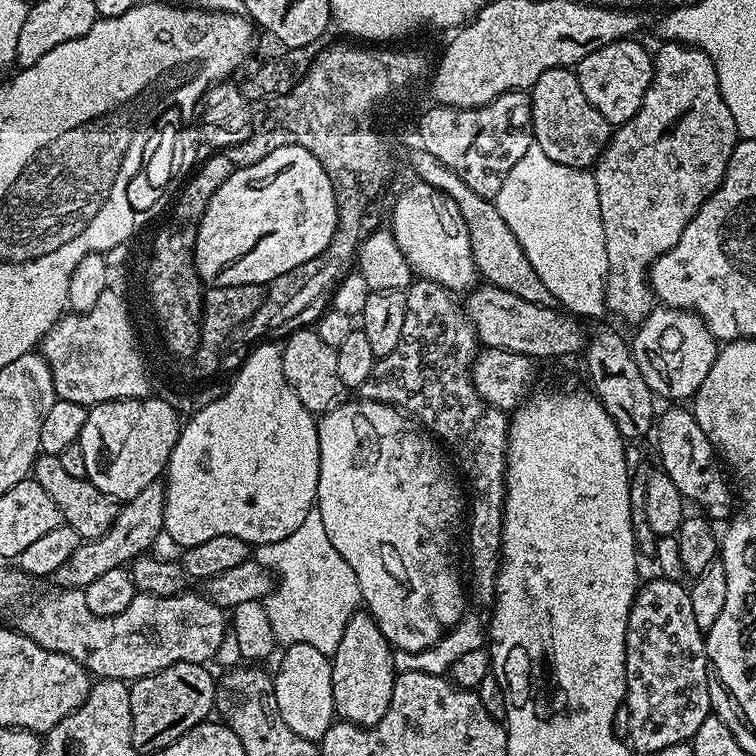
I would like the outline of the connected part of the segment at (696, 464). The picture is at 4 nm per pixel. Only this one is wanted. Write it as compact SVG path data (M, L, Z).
M668 406L668 408L659 413L658 419L654 424L654 437L656 436L656 448L660 451L659 467L666 474L670 474L670 479L674 481L674 486L678 486L678 490L683 494L685 501L689 505L697 504L699 511L707 516L713 522L719 520L727 521L733 515L732 496L734 500L734 492L728 489L728 484L724 481L724 476L720 473L722 464L719 459L712 460L714 457L714 449L710 438L706 438L706 434L702 434L702 426L698 426L698 418L694 418L694 414L684 406Z

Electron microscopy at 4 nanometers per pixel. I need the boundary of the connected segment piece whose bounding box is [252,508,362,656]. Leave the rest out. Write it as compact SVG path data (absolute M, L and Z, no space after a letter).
M313 508L289 538L284 538L282 542L259 544L252 556L277 580L263 601L277 643L313 646L327 656L335 653L346 622L362 601L357 575L331 545L321 512Z

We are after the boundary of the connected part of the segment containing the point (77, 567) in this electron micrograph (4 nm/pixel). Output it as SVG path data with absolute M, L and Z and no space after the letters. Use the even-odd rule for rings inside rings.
M157 482L146 486L146 490L134 494L134 498L119 505L114 522L106 534L97 540L83 541L78 550L62 566L58 566L54 580L62 588L87 588L94 578L102 578L106 570L123 568L145 555L156 539L161 539L164 531L164 484Z

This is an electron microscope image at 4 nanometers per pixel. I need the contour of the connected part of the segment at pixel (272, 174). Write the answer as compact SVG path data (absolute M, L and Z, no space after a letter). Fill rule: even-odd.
M301 144L281 146L260 162L230 171L220 185L211 189L206 210L196 228L196 247L192 251L196 273L205 285L267 286L274 278L286 276L298 266L310 262L330 246L336 233L334 186L322 170L322 162Z

